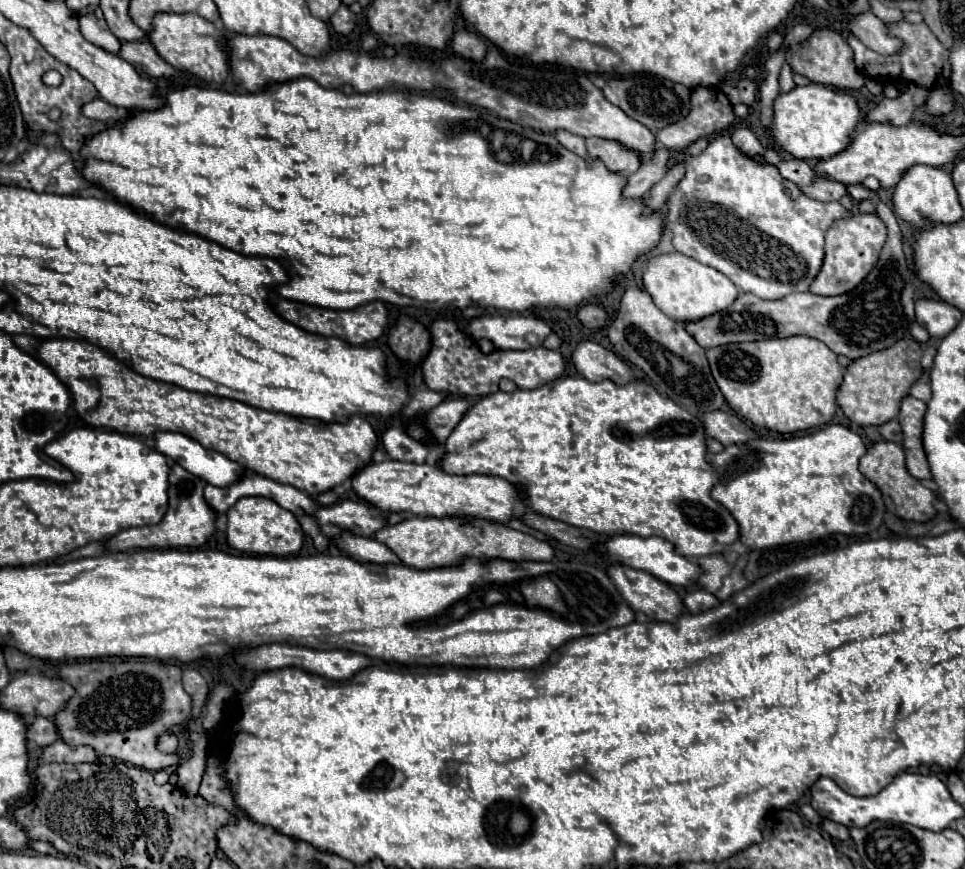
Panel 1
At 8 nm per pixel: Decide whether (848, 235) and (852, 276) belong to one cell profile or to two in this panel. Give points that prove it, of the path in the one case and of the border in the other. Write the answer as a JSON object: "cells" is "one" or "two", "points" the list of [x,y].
{"cells":"one","points":[[854,255],[856,269]]}

